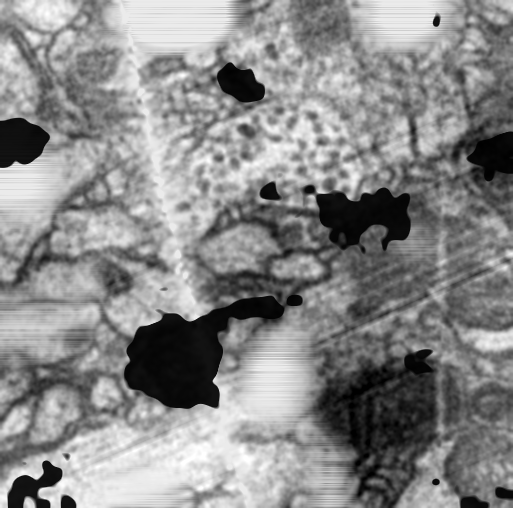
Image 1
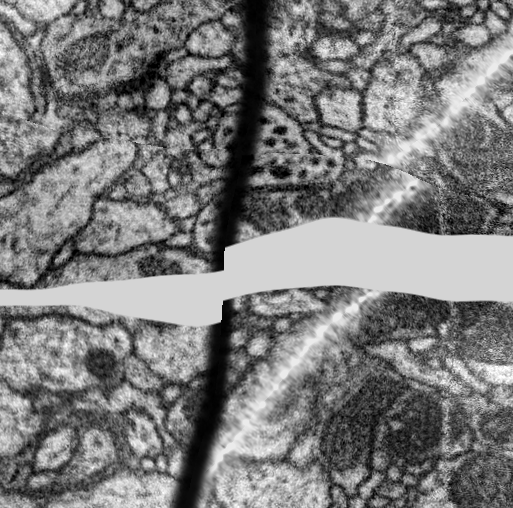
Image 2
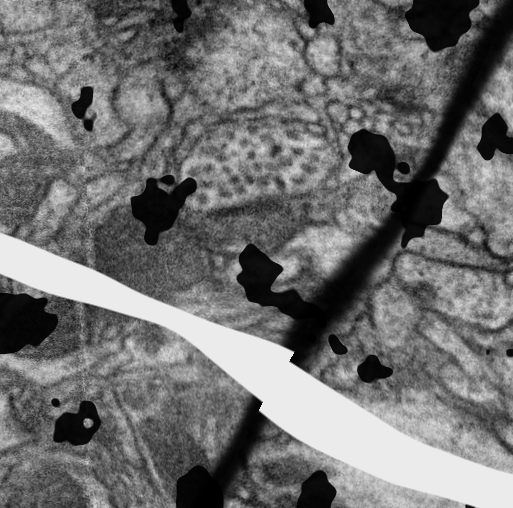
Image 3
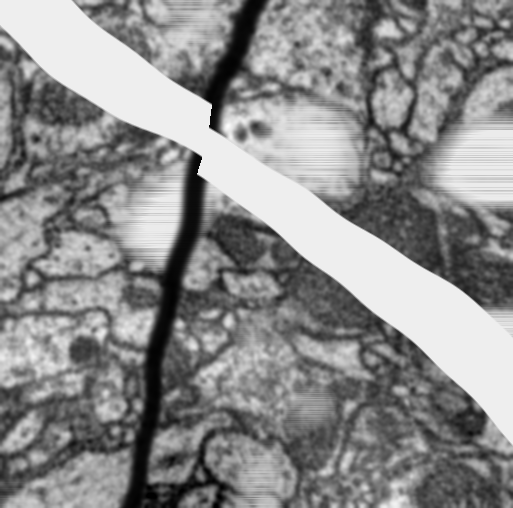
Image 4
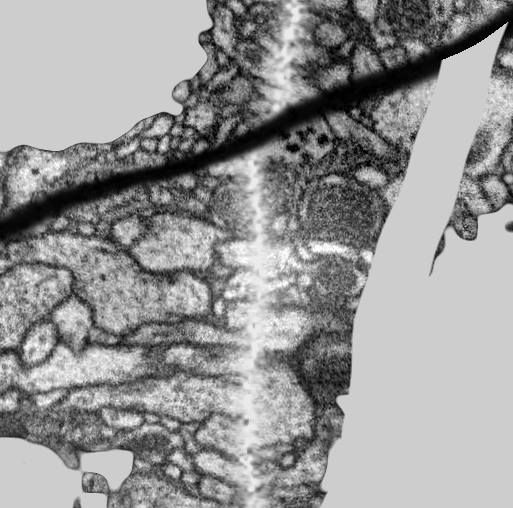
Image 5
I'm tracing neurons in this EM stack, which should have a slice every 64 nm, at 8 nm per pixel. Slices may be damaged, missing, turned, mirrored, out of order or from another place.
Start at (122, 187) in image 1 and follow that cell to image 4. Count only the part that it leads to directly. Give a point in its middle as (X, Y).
(112, 200)

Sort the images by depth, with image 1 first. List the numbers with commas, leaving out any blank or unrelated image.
1, 2, 4, 3, 5

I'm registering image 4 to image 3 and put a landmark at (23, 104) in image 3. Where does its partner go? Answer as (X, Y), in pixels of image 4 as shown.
(494, 94)

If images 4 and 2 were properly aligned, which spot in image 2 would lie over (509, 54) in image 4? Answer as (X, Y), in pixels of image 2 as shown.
(470, 41)

